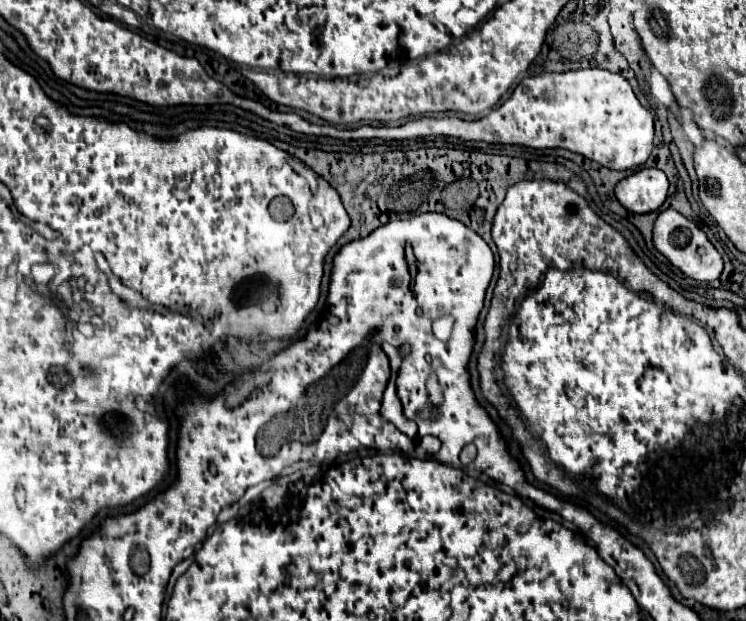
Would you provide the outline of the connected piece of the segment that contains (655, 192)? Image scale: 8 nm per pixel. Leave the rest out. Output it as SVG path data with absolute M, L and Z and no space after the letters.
M643 168L615 186L615 196L633 214L657 210L667 198L667 176L657 168Z

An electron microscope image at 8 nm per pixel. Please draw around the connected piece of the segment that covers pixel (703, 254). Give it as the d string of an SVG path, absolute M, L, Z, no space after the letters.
M673 208L663 210L653 226L653 246L657 252L661 252L675 268L679 268L685 276L699 280L699 282L711 282L721 276L723 260L721 254L711 246L707 236L697 228L695 222L687 220L683 214L679 214Z

